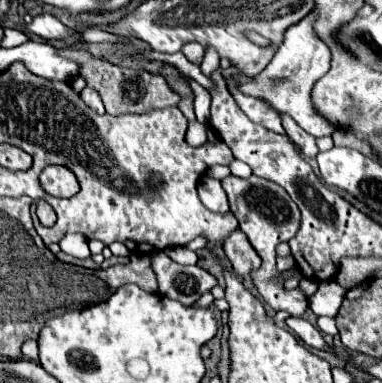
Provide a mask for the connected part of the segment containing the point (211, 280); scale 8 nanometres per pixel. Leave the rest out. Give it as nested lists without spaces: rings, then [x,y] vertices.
[[[165,253],[151,255],[151,269],[157,277],[159,293],[183,305],[193,305],[205,291],[217,285],[215,277],[205,269],[197,265],[179,265]]]

